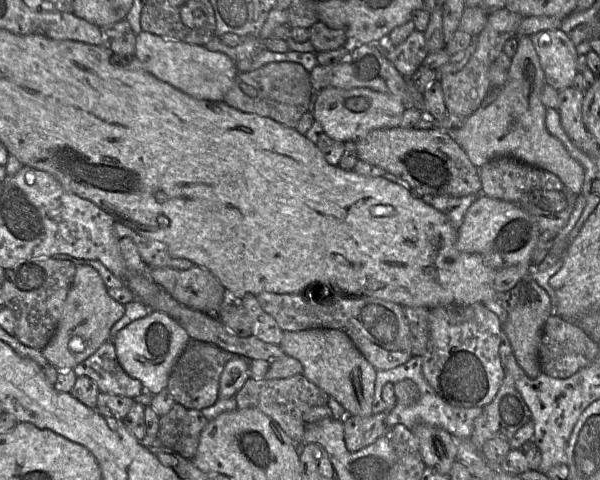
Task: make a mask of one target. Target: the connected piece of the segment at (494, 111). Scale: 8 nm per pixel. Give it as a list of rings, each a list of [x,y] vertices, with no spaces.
[[[522,34],[511,58],[504,85],[464,118],[461,127],[445,131],[460,144],[478,168],[499,157],[513,157],[555,173],[574,194],[578,194],[584,182],[584,168],[547,129],[547,108],[541,99],[545,85],[545,73],[532,36]]]

